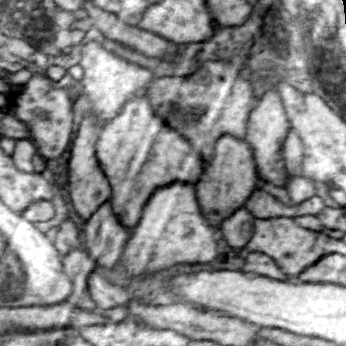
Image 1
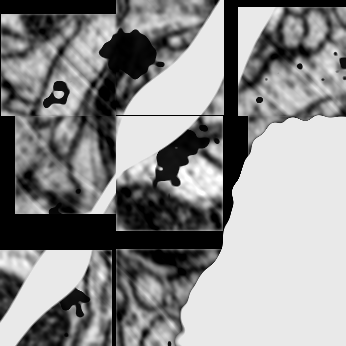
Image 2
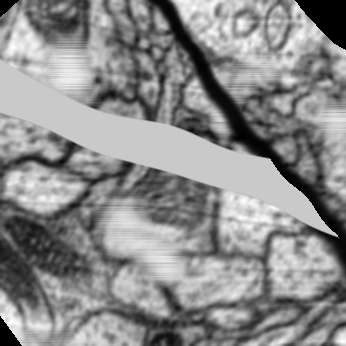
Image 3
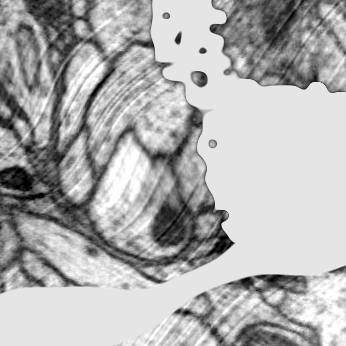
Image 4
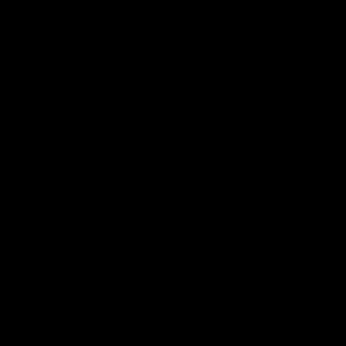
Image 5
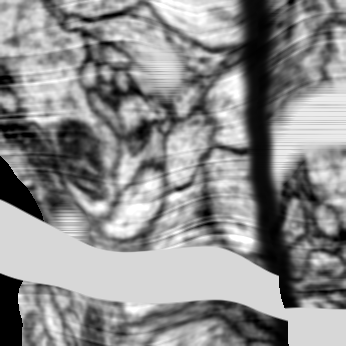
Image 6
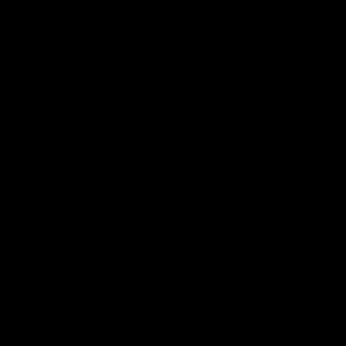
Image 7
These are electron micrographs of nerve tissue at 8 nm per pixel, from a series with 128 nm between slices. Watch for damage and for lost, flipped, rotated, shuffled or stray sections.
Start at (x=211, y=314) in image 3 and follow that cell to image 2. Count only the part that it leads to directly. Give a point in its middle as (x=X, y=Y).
(x=149, y=289)

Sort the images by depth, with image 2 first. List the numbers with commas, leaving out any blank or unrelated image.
2, 4, 6, 1, 3

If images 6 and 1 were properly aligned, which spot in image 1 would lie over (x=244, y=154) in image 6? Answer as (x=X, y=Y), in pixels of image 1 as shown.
(x=164, y=162)

